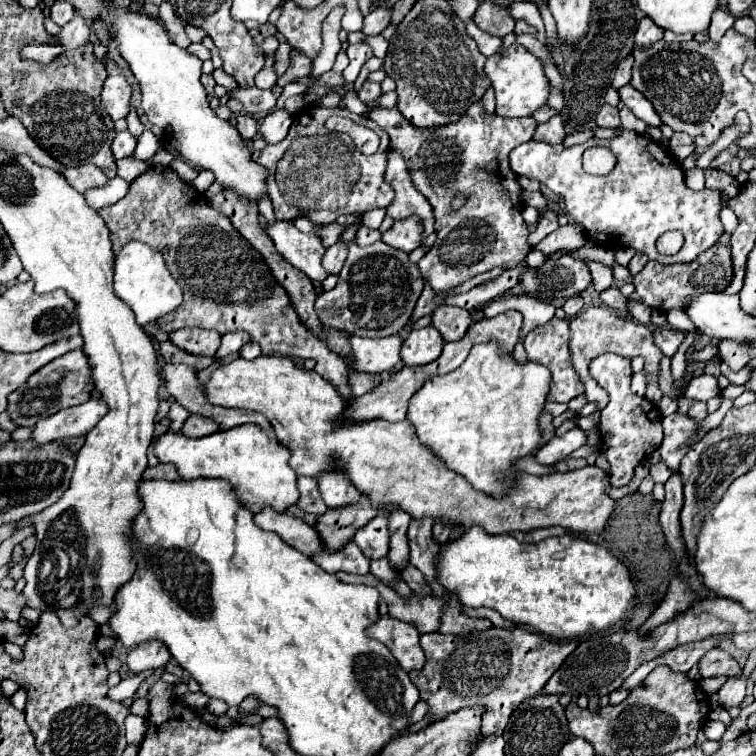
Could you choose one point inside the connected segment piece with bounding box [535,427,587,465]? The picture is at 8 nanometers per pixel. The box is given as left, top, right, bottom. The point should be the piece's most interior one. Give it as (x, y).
(558, 448)

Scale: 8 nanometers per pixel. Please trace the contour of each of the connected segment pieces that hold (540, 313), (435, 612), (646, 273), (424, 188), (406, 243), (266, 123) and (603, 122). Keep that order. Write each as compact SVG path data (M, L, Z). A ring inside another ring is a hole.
M519 293L519 295L503 295L495 301L489 301L487 305L481 307L481 311L485 313L485 317L495 317L507 309L517 309L523 313L523 326L520 331L519 343L515 346L513 356L518 363L523 364L528 360L526 351L523 347L523 341L529 331L533 331L533 327L539 327L544 325L547 321L551 320L556 308L551 303L545 303L545 301L539 301L531 295L525 295L525 293Z
M337 573L337 579L341 583L353 583L353 585L363 583L363 585L375 587L389 605L389 617L407 621L407 623L415 623L421 633L439 631L439 627L441 627L441 615L443 615L443 607L445 607L443 597L413 597L411 595L409 601L403 601L391 587L381 583L371 573L361 575L361 577L349 575L349 573Z
M723 233L717 241L717 245L709 247L705 253L699 253L697 261L691 263L677 263L677 265L661 265L657 261L649 261L635 277L633 285L639 295L639 299L659 311L669 309L681 309L683 301L691 295L703 293L703 291L723 291L733 277L733 261L731 261L731 243L729 235Z
M471 105L465 117L453 125L445 125L441 129L413 129L401 117L399 109L373 109L369 115L381 129L387 131L391 139L391 147L401 151L405 157L405 163L409 165L413 183L417 189L429 199L435 211L435 233L437 241L435 245L425 253L425 257L419 261L419 269L423 279L433 287L435 293L449 291L467 279L487 273L495 267L505 265L507 269L513 269L519 261L527 257L527 251L531 249L527 243L527 225L521 217L521 185L517 185L517 175L509 167L509 153L517 145L529 141L535 133L537 121L533 117L521 117L521 119L507 119L499 115L489 115L483 111L483 105ZM455 191L467 195L467 203L451 213L451 199Z
M407 217L393 223L389 231L383 233L383 241L395 249L411 253L421 245L423 237L423 221L419 217Z
M275 109L261 121L261 125L259 125L261 137L269 145L277 145L277 143L281 143L287 137L287 131L289 131L291 123L293 123L293 119L291 119L291 115L285 109L281 109L281 111Z
M603 105L603 109L597 113L597 125L599 127L621 127L619 109L611 105Z

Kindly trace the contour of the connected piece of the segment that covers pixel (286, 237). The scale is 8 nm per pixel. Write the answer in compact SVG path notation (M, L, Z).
M291 221L267 223L267 235L273 239L281 257L291 263L295 269L303 271L311 281L321 283L327 273L321 265L325 247L317 235L309 235L291 225Z

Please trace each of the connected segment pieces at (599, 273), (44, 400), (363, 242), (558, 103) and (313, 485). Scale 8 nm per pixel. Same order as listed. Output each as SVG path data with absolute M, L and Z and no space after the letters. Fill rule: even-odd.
M585 261L591 269L591 275L593 275L593 287L601 293L603 289L609 289L611 283L613 283L613 271L611 267L603 265L603 263L597 263L597 261Z
M83 349L69 351L61 357L57 357L57 361L51 361L49 365L35 371L27 379L25 385L21 385L17 391L13 391L9 395L7 413L17 427L35 427L35 423L41 417L49 417L61 409L89 401L93 389L95 389L95 383L91 379L91 363L89 363L87 355L83 353Z
M362 225L356 234L355 242L360 247L365 247L381 240L381 237L382 235L378 229L371 229L365 225Z
M550 87L550 95L547 101L547 105L556 109L558 112L563 109L563 107L565 106L565 102L561 90Z
M299 477L297 489L299 489L299 501L297 501L299 509L303 509L305 513L313 513L313 515L325 513L327 505L321 501L317 481L313 477Z

